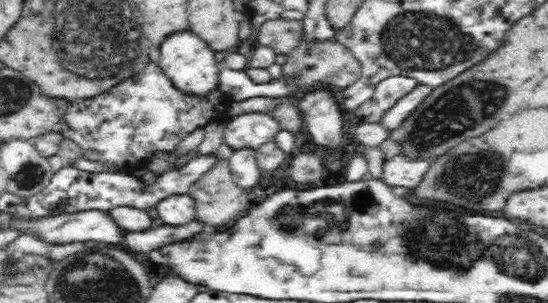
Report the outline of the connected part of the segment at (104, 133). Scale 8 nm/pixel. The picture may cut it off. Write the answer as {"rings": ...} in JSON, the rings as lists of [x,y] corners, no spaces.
{"rings":[[[149,63],[143,73],[121,81],[107,93],[71,103],[55,128],[64,138],[75,142],[89,161],[111,166],[113,172],[145,173],[150,154],[156,151],[171,154],[192,131],[211,122],[227,120],[233,101],[219,87],[205,95],[183,93],[173,87],[155,63]]]}

